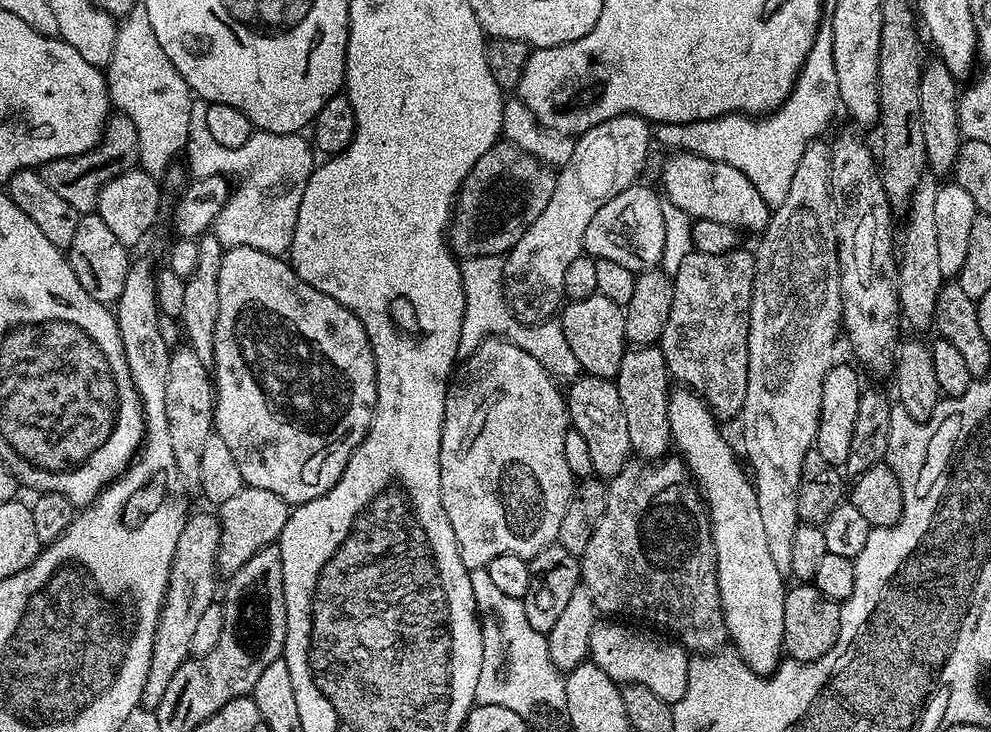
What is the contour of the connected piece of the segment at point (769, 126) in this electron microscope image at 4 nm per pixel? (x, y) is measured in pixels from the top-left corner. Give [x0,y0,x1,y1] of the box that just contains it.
[654,22,840,210]

